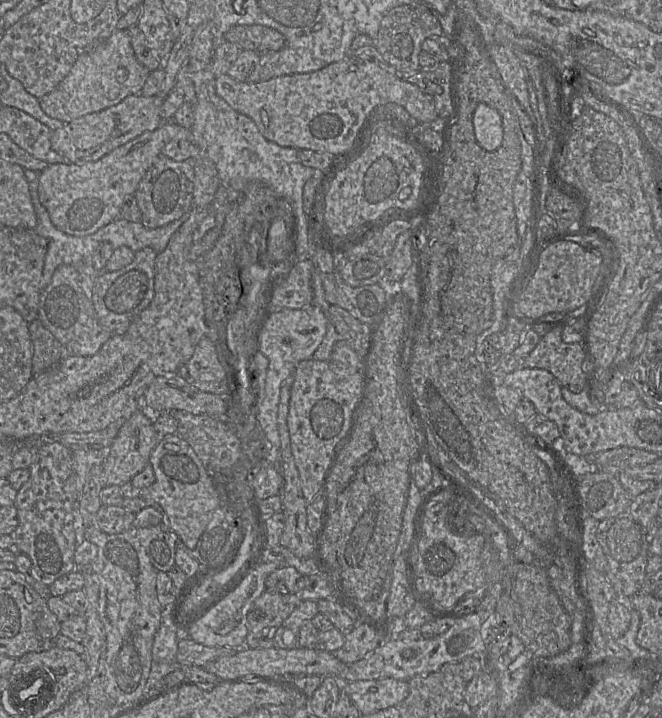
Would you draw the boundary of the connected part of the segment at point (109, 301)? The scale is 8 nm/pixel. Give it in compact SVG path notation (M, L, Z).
M145 247L135 252L134 260L118 271L102 271L98 274L92 292L94 305L100 324L113 334L122 334L130 321L149 306L154 298L155 260L157 252Z

